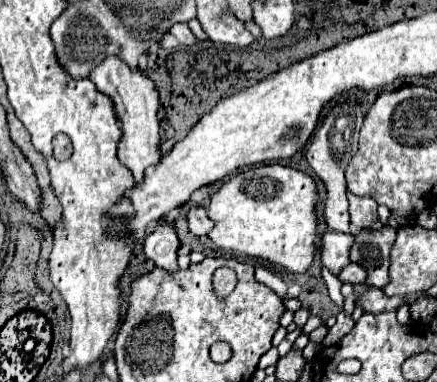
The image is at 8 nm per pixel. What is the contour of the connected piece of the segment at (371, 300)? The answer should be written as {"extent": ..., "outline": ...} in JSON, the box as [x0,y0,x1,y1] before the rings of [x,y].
{"extent":[358,287,404,311],"outline":[[[370,287],[358,301],[364,311],[388,311],[388,309],[398,309],[404,303],[404,297],[386,297],[380,289]]]}

